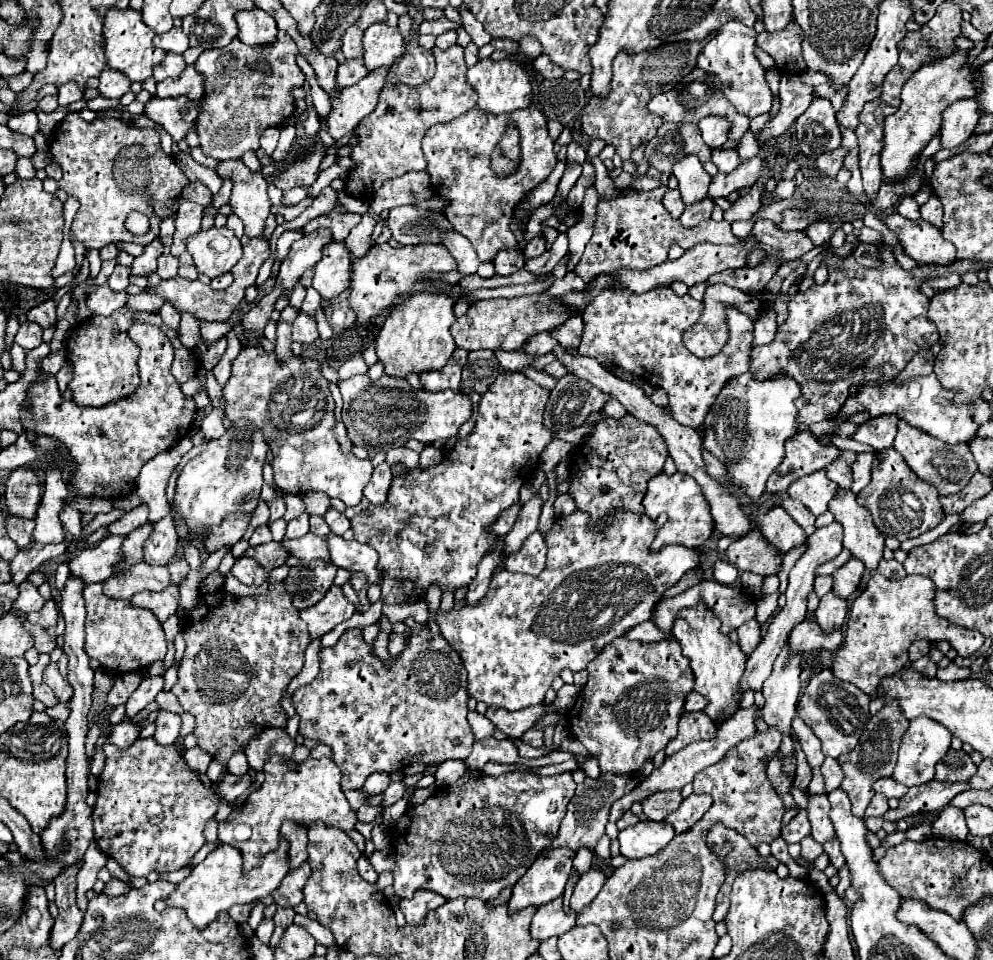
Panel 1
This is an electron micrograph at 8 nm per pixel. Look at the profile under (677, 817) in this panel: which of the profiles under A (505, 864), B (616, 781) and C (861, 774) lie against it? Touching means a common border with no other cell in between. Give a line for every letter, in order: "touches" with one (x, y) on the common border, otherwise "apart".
A: apart
B: apart
C: apart

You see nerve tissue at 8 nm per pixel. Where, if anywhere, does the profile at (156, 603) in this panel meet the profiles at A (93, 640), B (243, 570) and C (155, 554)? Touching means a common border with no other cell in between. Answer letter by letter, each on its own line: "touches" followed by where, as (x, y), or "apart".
A: touches (148, 610)
B: apart
C: apart

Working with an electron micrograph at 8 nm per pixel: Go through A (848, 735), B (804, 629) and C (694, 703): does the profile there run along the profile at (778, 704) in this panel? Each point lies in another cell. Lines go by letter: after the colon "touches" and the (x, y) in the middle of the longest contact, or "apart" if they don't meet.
A: touches (798, 701)
B: touches (793, 653)
C: apart

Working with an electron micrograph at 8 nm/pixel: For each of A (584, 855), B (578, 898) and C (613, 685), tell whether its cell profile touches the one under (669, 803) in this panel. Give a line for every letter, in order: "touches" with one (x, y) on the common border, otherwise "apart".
A: apart
B: apart
C: apart

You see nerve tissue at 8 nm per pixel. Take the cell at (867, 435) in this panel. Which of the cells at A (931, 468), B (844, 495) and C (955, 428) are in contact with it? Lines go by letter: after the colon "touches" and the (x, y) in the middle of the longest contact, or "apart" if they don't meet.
A: touches (895, 434)
B: apart
C: touches (886, 415)

